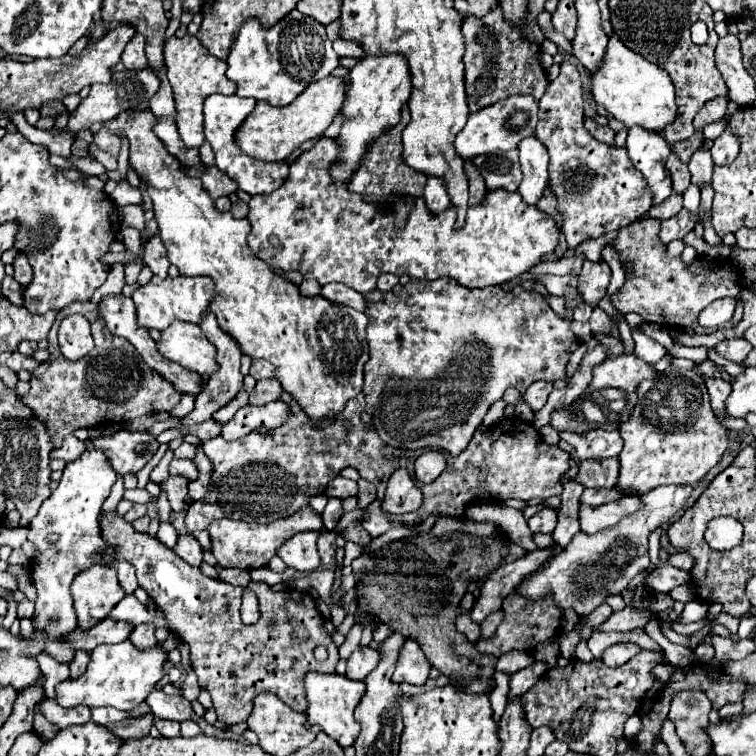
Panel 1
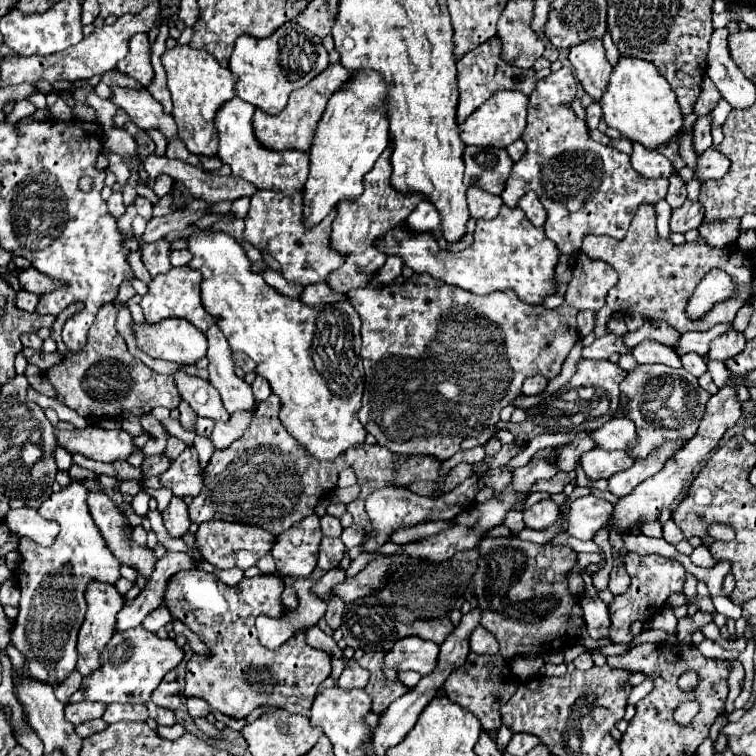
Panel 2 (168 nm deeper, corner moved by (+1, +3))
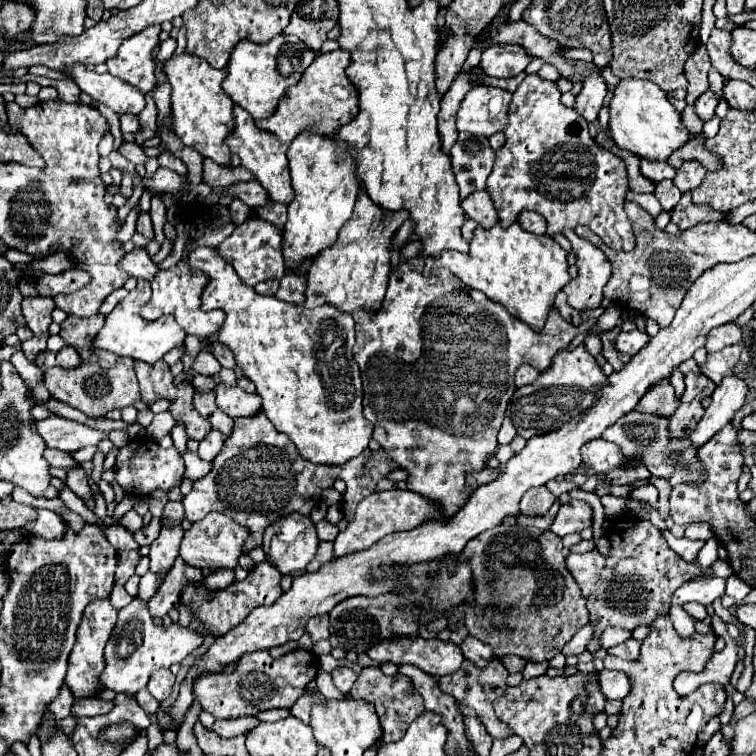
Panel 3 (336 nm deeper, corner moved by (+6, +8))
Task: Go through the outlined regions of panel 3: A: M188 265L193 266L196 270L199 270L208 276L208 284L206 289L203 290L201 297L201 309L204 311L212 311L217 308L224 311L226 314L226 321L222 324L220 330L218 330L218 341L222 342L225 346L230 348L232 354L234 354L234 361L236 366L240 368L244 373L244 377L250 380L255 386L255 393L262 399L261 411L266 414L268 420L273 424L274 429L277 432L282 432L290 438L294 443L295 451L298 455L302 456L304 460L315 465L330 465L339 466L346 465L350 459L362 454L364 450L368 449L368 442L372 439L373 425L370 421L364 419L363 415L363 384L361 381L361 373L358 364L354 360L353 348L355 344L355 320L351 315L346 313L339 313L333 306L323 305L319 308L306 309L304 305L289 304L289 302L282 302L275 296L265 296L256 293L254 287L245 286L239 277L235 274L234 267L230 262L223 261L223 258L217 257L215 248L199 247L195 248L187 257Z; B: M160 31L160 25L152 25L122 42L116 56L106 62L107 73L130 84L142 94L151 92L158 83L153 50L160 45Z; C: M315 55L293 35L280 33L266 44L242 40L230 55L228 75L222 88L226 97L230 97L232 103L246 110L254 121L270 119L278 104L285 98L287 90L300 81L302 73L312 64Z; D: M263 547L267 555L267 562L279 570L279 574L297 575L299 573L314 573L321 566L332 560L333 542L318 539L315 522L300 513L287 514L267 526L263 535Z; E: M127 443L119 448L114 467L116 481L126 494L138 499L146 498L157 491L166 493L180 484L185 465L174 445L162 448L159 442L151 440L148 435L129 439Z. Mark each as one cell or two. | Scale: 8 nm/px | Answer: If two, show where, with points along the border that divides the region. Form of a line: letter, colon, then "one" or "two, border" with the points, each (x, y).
A: one
B: one
C: one
D: two, border (321, 541), (317, 545), (313, 557), (305, 566), (305, 571)
E: one

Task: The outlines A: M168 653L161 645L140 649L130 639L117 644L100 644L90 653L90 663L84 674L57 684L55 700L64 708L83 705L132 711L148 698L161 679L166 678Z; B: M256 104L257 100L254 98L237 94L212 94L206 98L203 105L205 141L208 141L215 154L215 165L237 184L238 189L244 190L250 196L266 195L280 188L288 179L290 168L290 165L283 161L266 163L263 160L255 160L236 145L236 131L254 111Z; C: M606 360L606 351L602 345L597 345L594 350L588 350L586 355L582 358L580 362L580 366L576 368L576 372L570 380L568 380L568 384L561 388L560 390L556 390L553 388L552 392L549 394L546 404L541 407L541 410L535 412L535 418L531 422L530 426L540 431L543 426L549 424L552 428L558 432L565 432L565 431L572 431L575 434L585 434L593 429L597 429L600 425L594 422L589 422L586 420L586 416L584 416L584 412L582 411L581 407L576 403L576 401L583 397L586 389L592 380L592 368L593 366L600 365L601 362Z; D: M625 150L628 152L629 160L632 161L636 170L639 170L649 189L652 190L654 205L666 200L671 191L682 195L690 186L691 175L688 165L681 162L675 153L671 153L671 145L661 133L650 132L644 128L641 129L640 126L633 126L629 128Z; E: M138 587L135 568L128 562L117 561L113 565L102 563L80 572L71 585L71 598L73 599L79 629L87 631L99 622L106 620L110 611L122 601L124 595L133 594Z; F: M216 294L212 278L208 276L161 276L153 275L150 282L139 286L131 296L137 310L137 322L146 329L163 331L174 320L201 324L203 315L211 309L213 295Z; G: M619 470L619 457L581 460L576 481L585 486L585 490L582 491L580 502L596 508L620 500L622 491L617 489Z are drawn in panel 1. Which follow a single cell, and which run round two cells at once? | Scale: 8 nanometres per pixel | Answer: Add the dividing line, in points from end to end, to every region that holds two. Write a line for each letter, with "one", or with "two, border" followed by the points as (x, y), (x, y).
A: one
B: one
C: two, border (573, 403), (557, 408), (550, 415), (549, 423)
D: two, border (671, 153), (665, 163), (670, 176), (671, 190)
E: two, border (114, 564), (117, 582), (125, 594)
F: one
G: two, border (616, 485), (610, 488), (585, 488)

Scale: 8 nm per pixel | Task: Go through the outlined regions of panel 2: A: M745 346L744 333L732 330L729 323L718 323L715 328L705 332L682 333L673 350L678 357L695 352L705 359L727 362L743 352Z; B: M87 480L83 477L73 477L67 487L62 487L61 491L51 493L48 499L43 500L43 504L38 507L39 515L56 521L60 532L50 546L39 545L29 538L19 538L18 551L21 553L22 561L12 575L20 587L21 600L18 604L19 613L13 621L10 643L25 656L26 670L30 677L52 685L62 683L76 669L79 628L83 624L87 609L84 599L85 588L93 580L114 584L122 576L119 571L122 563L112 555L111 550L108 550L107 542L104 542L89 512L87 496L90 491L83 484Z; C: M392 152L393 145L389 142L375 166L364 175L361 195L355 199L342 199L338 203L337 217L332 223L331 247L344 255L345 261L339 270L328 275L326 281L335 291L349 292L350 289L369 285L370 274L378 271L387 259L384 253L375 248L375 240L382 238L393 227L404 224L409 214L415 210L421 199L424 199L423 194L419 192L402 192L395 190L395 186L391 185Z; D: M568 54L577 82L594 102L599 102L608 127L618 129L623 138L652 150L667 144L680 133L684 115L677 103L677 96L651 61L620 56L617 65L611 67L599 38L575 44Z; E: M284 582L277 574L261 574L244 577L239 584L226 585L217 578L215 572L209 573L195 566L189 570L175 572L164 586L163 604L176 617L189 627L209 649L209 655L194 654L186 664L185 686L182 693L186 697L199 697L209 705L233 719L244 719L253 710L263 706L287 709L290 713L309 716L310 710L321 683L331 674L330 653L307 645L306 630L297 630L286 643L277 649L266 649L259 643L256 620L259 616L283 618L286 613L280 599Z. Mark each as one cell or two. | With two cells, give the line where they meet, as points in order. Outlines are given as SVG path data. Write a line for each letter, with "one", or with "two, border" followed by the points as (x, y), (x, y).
A: two, border (731, 330), (729, 329), (719, 334), (709, 344), (705, 356)
B: one
C: one
D: two, border (612, 67), (606, 84), (599, 101)
E: one

